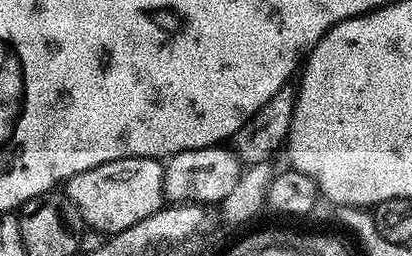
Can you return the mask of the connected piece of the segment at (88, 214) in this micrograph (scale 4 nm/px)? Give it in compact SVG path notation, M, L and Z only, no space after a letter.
M128 157L127 159L108 161L104 165L96 165L96 169L84 169L84 173L76 173L66 180L64 195L72 204L73 210L80 213L83 224L89 230L102 231L109 237L128 229L128 225L136 225L136 221L144 221L144 217L152 217L152 213L156 213L162 208L166 199L164 193L165 172L165 166L156 159Z

